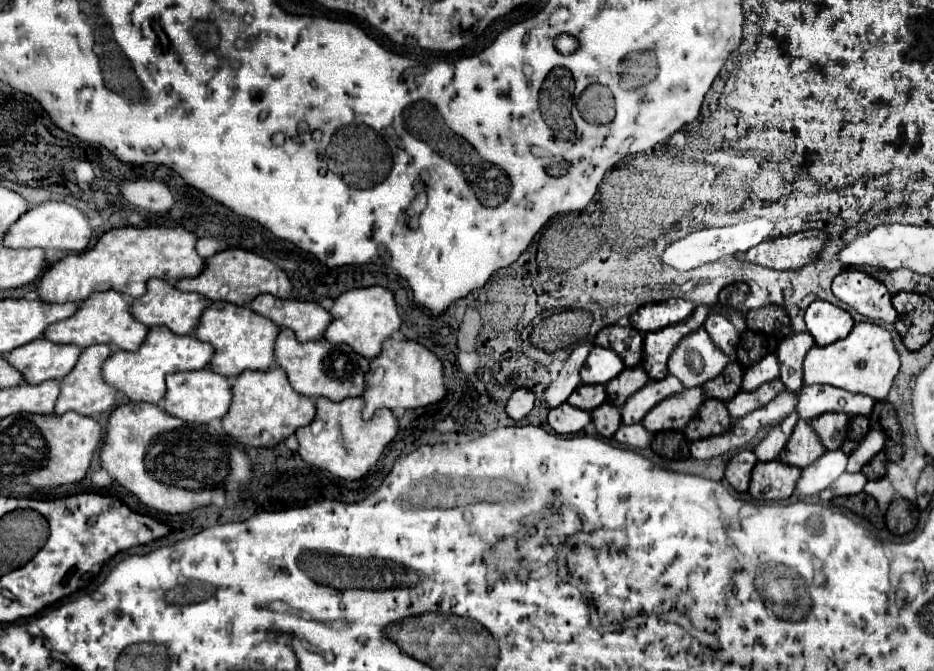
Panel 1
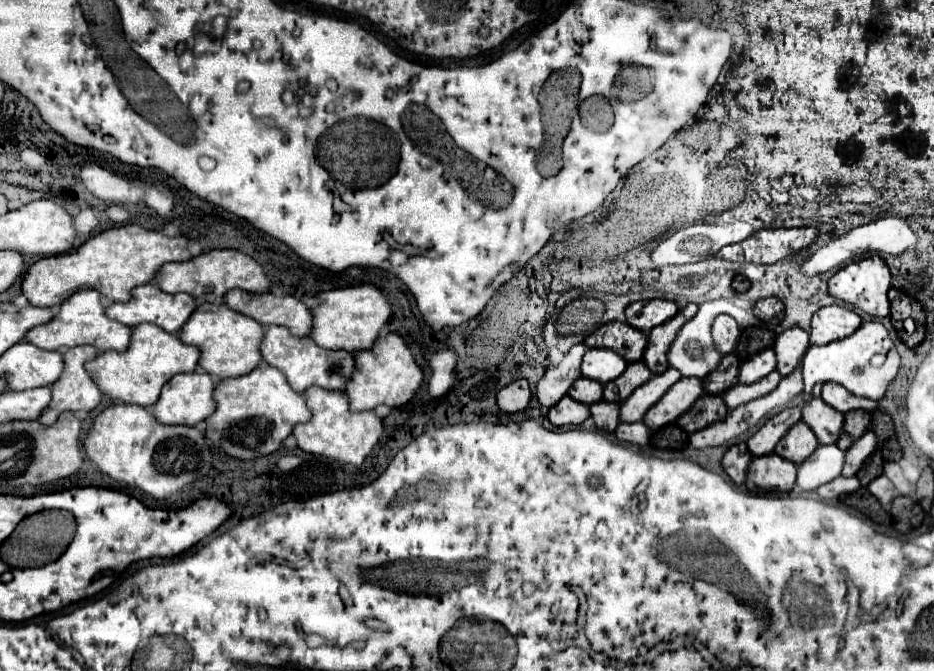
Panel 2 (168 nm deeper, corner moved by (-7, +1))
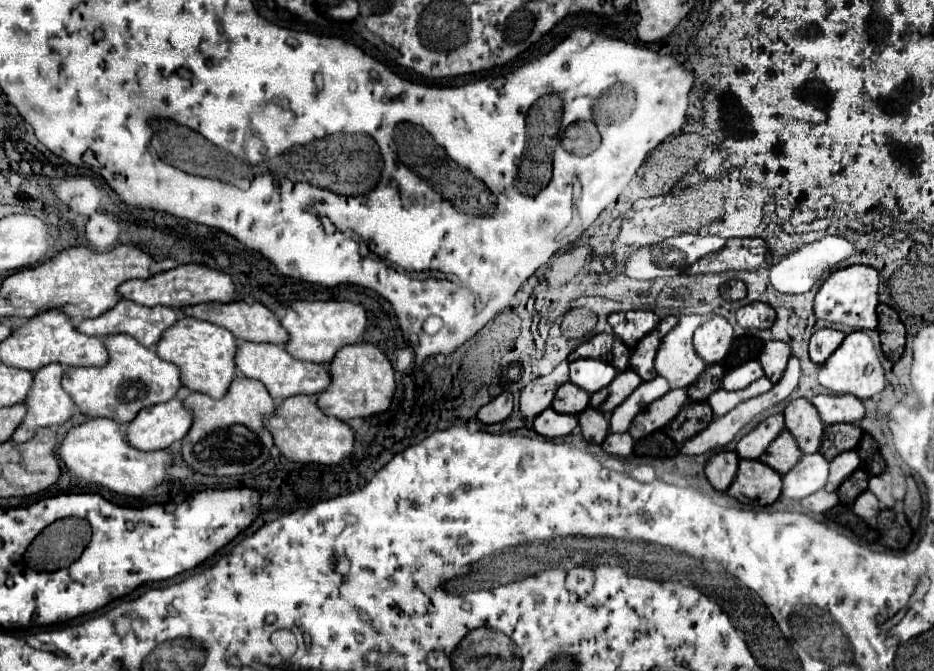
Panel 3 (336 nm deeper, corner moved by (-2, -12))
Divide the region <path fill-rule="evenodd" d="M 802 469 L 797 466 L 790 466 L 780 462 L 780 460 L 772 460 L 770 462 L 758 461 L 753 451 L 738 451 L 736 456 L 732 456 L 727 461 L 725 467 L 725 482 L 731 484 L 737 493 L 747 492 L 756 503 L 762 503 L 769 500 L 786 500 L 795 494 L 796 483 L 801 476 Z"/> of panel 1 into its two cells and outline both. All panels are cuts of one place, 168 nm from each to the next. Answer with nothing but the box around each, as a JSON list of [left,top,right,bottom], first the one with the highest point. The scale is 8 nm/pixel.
[[725,451,758,493],[747,460,802,503]]

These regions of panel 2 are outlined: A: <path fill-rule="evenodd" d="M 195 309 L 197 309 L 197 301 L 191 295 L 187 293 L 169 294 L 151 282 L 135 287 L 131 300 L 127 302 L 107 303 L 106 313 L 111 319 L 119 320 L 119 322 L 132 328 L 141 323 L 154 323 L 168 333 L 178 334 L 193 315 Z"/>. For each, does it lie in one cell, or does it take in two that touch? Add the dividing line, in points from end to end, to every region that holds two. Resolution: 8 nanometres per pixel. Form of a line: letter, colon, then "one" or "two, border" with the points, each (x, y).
A: one

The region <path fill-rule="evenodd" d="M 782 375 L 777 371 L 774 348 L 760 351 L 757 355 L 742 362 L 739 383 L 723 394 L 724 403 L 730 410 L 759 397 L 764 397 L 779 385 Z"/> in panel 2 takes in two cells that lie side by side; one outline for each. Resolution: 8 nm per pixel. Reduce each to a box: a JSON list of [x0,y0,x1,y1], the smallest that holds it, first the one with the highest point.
[[739,348,777,384],[722,370,782,410]]

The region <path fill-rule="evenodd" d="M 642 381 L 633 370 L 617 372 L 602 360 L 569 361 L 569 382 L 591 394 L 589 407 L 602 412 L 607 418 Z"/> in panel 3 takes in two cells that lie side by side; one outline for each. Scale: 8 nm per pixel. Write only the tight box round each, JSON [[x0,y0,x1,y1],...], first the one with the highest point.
[[569,359,617,394],[589,370,642,418]]

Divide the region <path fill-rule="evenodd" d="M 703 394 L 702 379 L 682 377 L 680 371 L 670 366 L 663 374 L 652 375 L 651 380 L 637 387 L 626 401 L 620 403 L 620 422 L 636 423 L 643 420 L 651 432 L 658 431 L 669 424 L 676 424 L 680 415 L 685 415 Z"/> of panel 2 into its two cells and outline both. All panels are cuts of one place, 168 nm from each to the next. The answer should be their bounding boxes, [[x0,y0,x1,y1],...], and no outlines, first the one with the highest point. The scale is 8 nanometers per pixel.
[[620,366,681,422],[643,377,703,432]]

